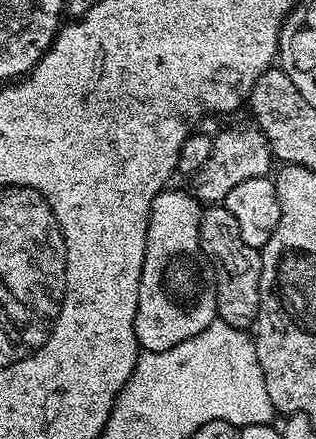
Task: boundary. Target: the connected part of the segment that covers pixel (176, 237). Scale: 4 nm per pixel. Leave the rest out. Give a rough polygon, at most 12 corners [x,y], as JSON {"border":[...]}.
{"border":[[153,200],[135,331],[146,352],[205,332],[219,312],[204,207]]}

